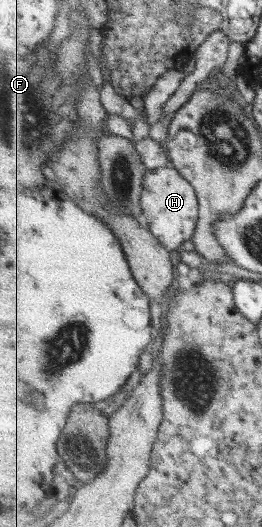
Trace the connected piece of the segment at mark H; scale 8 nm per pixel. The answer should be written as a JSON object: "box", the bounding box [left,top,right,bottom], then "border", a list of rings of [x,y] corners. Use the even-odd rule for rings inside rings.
{"box":[141,165,200,251],"border":[[[172,165],[153,169],[152,171],[147,172],[145,176],[141,204],[143,214],[147,219],[146,225],[154,235],[157,235],[160,238],[160,241],[170,251],[172,251],[172,249],[180,250],[181,245],[185,241],[192,240],[194,234],[197,232],[200,205],[196,190],[194,189],[194,186],[182,177],[181,173]]]}

